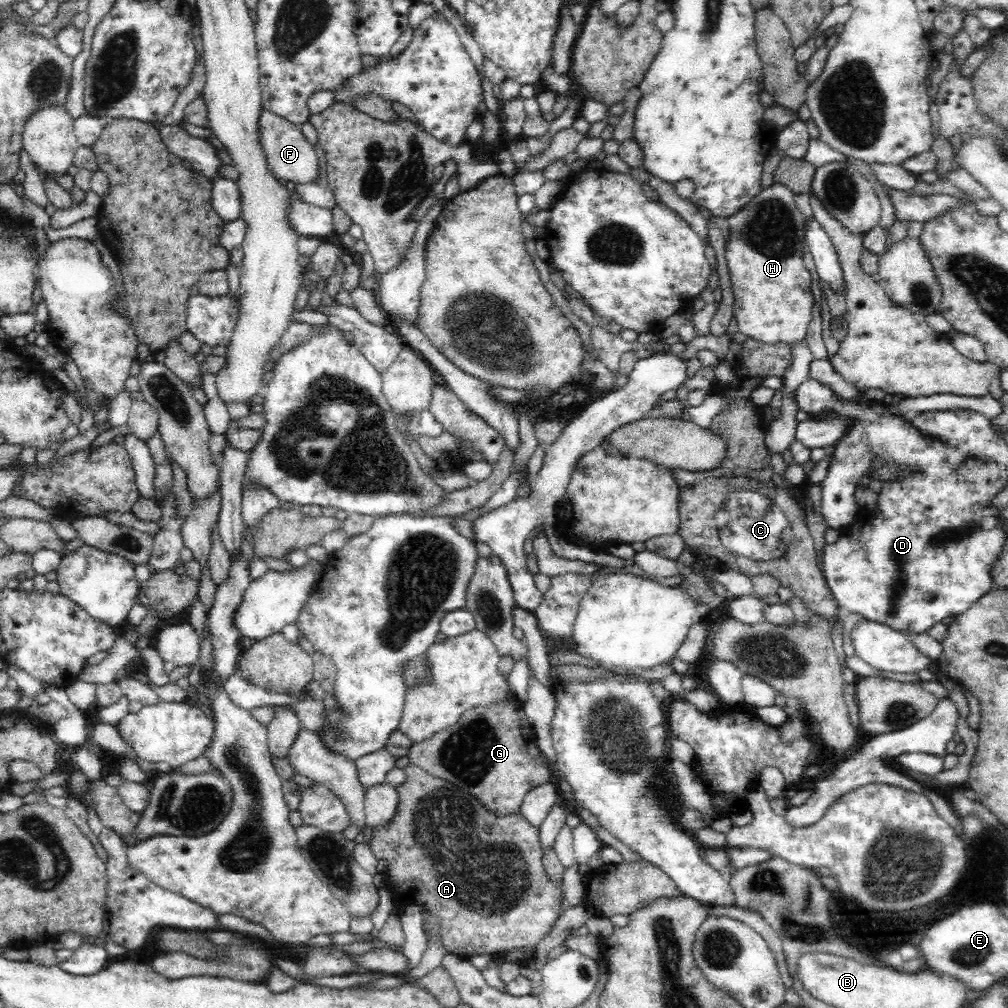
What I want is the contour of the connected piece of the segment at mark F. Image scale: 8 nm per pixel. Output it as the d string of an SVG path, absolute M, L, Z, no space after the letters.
M264 109L259 118L259 144L267 156L269 170L278 179L291 186L315 183L321 174L321 166L314 146L308 142L300 126Z

